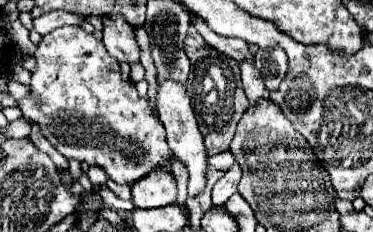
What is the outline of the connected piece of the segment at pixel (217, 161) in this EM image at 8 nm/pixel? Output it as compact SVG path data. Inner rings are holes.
M221 153L221 155L213 155L213 157L209 157L209 165L215 167L215 169L229 169L233 163L235 163L233 157L227 155L227 153Z

